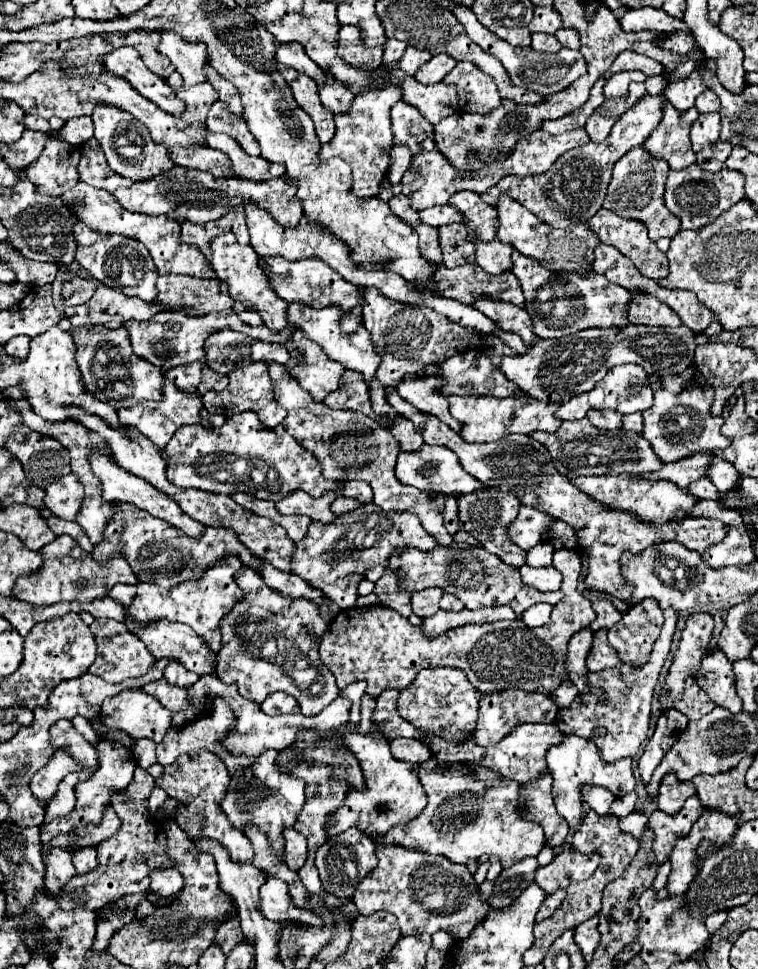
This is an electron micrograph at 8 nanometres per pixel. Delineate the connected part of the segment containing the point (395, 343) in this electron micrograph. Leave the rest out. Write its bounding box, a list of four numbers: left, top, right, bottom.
[363,286,483,450]

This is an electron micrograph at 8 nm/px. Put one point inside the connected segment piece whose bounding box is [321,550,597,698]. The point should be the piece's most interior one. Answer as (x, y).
(375, 644)

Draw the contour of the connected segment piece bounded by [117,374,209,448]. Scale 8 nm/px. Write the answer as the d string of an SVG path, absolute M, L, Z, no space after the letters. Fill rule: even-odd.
M163 374L163 398L159 402L151 402L151 400L143 400L131 408L121 408L117 412L119 416L119 422L125 424L125 426L135 426L137 430L141 430L141 434L145 434L149 440L153 440L159 448L163 448L169 438L173 436L175 432L175 424L193 424L193 422L199 422L203 426L209 426L209 422L203 422L199 418L199 410L203 408L203 400L201 396L197 394L189 394L189 392L183 392L179 390L165 374Z

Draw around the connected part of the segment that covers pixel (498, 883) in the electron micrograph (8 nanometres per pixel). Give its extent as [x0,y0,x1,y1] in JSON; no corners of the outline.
[481,858,539,910]

